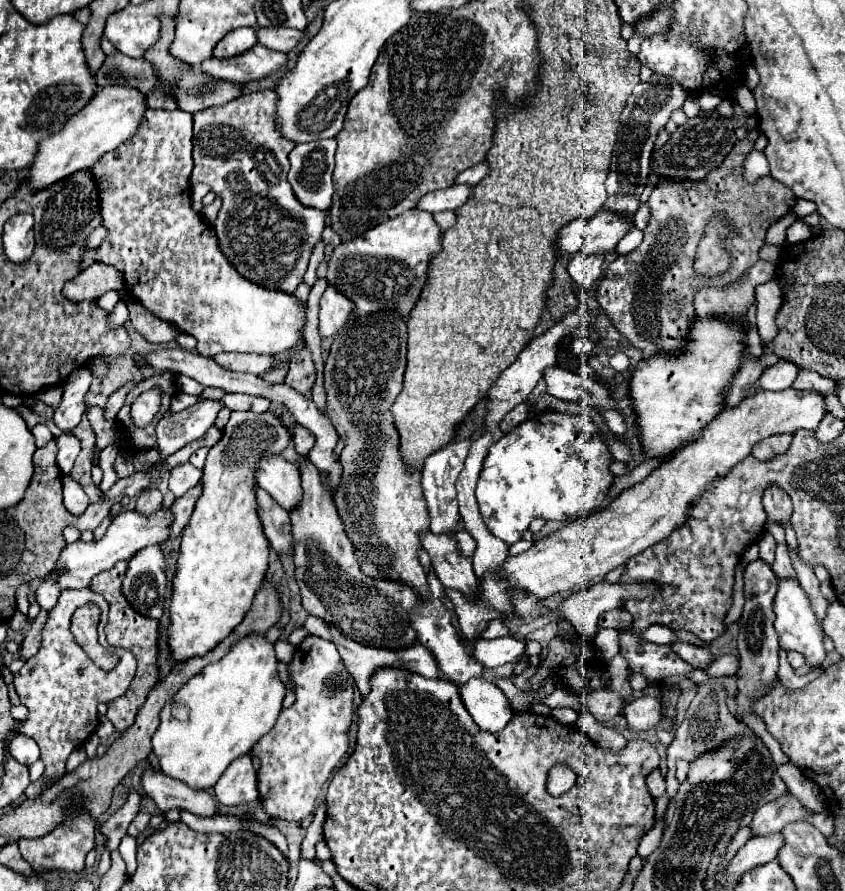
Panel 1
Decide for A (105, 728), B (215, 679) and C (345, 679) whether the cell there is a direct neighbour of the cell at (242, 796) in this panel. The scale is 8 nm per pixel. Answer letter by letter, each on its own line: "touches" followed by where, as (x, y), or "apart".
A: apart
B: touches (227, 767)
C: touches (257, 785)

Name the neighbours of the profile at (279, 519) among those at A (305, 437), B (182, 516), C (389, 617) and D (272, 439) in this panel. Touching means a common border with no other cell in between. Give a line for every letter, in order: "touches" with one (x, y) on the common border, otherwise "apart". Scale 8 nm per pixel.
A: apart
B: apart
C: touches (291, 532)
D: touches (259, 517)

